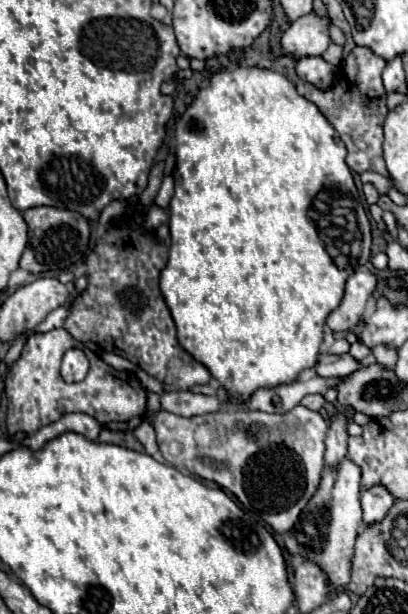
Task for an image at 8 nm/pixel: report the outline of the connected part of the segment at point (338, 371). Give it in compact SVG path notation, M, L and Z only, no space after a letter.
M320 354L320 362L316 366L316 372L320 376L350 376L352 372L360 370L362 364L358 360L354 360L350 354Z

